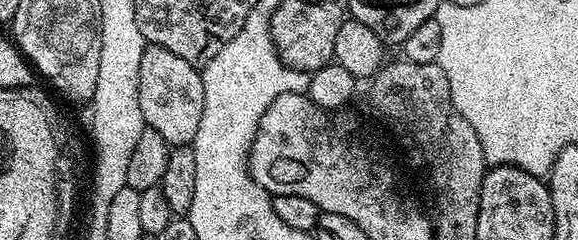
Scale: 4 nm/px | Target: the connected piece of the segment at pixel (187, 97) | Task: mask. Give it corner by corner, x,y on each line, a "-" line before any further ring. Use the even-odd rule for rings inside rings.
146,45
139,65
138,96
146,127
159,132
170,147
193,143
195,132
199,132
199,120
203,120
203,80
198,67
187,64
175,52
167,52
167,48

